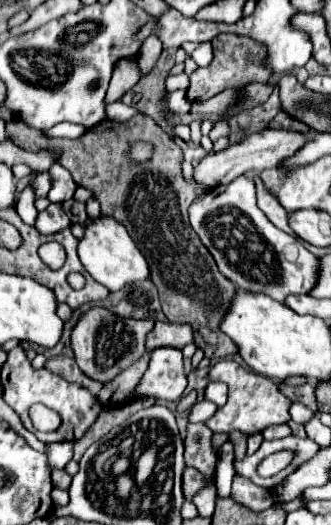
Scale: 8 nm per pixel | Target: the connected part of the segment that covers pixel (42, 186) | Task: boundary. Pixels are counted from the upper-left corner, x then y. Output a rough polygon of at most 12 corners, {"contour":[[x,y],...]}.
{"contour":[[42,172],[30,183],[36,198],[46,197],[51,187],[50,174]]}

